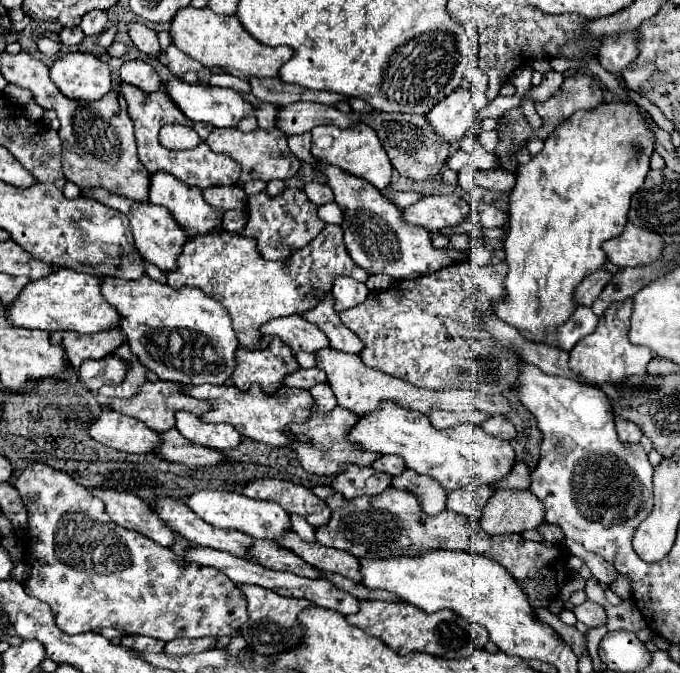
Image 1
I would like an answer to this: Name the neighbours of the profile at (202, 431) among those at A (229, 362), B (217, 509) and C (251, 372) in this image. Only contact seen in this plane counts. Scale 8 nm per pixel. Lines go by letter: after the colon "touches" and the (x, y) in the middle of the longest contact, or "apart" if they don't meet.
A: apart
B: apart
C: apart

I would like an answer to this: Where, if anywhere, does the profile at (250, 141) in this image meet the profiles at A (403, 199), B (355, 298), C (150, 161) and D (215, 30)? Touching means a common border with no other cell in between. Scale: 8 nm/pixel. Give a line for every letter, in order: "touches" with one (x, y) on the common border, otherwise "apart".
A: apart
B: apart
C: touches (223, 153)
D: apart

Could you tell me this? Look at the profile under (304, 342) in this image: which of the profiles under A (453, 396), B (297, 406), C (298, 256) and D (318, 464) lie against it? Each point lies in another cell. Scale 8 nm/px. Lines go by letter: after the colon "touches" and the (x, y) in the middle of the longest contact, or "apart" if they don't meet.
A: touches (323, 349)
B: apart
C: touches (276, 318)
D: apart

